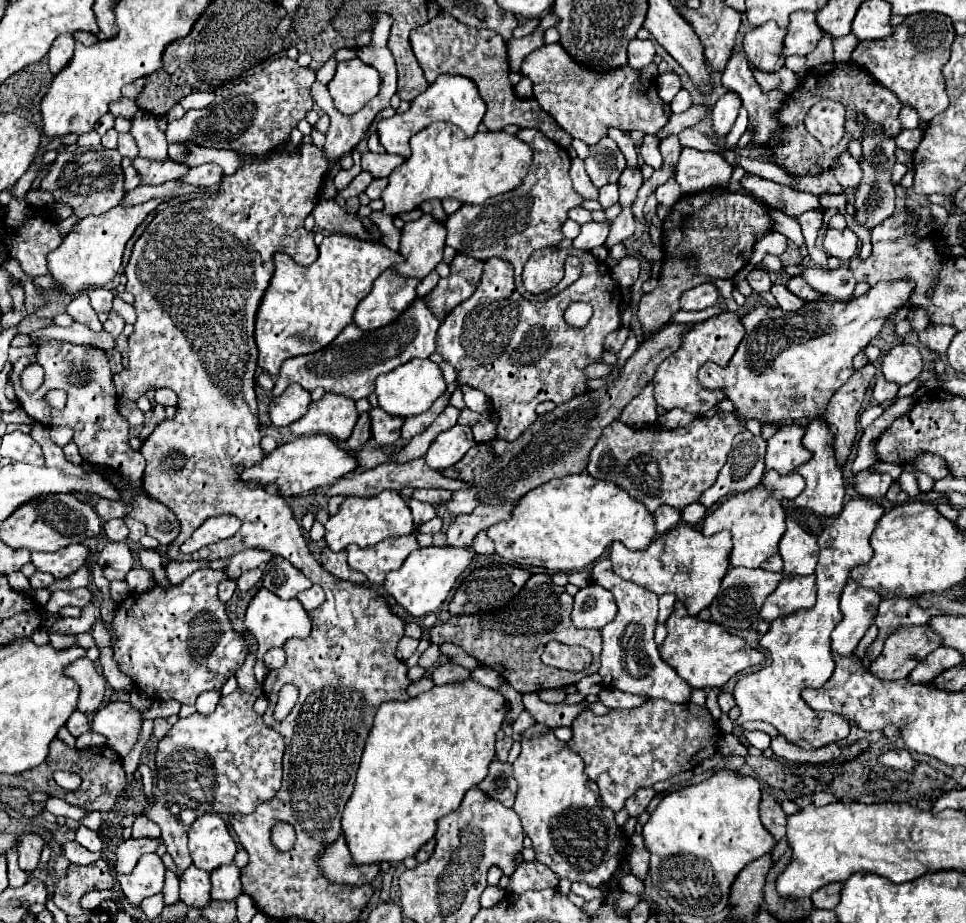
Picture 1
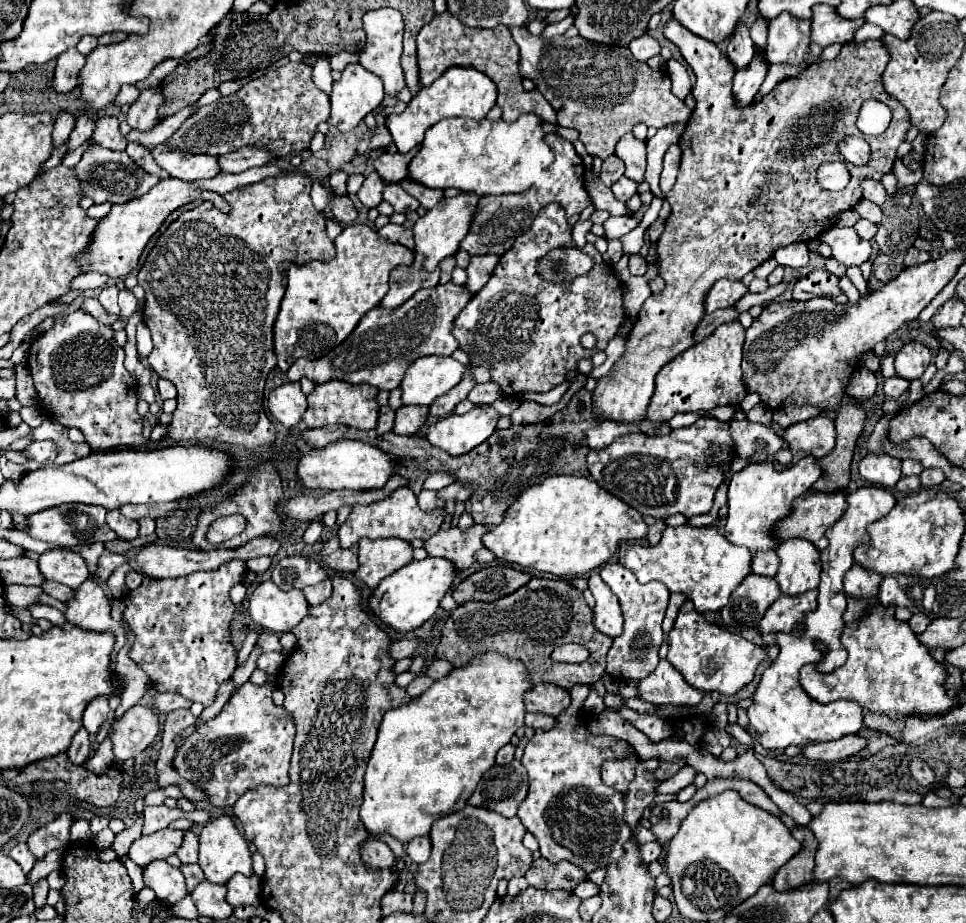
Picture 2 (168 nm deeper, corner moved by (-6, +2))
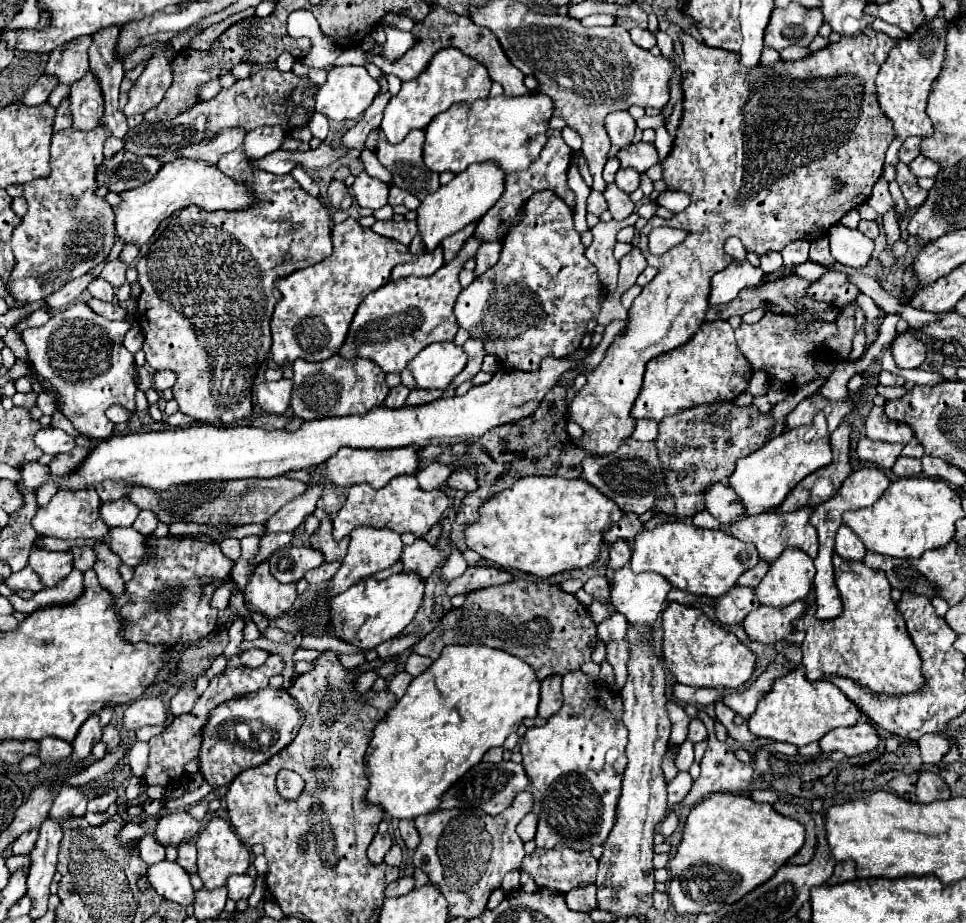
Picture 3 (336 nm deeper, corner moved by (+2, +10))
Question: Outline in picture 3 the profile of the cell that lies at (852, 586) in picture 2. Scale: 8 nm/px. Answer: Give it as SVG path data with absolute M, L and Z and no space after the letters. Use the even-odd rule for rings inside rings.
M840 525L840 529L836 531L836 553L850 561L864 559L864 543L860 543L860 537L856 537L856 533L848 529L848 525Z

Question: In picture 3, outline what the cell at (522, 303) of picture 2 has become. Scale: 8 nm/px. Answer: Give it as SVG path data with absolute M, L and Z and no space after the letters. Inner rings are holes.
M552 191L534 193L526 201L524 221L502 241L500 261L460 293L454 307L458 325L468 329L470 337L482 339L488 353L498 357L506 369L532 371L548 353L556 357L572 355L580 349L588 321L598 315L598 297L602 293L596 267L586 259L584 251L580 233L574 229L572 209Z

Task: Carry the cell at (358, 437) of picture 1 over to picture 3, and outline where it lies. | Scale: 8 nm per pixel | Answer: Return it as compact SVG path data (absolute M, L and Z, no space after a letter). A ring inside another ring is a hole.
M398 385L398 387L390 389L390 393L388 393L388 397L386 397L384 405L392 407L392 409L404 407L404 405L406 405L406 397L408 397L408 393L410 393L410 389L408 389L406 385Z

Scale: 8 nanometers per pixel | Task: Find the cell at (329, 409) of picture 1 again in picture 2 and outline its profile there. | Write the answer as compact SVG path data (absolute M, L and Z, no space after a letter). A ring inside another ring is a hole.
M330 381L324 385L316 385L312 395L308 395L308 409L302 417L302 423L308 429L324 427L332 423L348 425L354 429L374 429L380 409L376 405L376 393L378 389L372 389L370 385L348 385L346 381Z

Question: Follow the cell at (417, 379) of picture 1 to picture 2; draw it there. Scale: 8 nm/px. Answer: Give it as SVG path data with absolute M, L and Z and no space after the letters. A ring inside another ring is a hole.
M420 357L402 377L402 405L430 405L462 379L464 365L452 357Z

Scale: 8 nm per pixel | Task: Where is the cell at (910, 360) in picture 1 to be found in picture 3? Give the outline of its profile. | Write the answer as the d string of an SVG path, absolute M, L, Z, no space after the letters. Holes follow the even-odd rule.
M902 333L892 341L892 355L900 369L918 369L926 361L926 345L916 333Z

